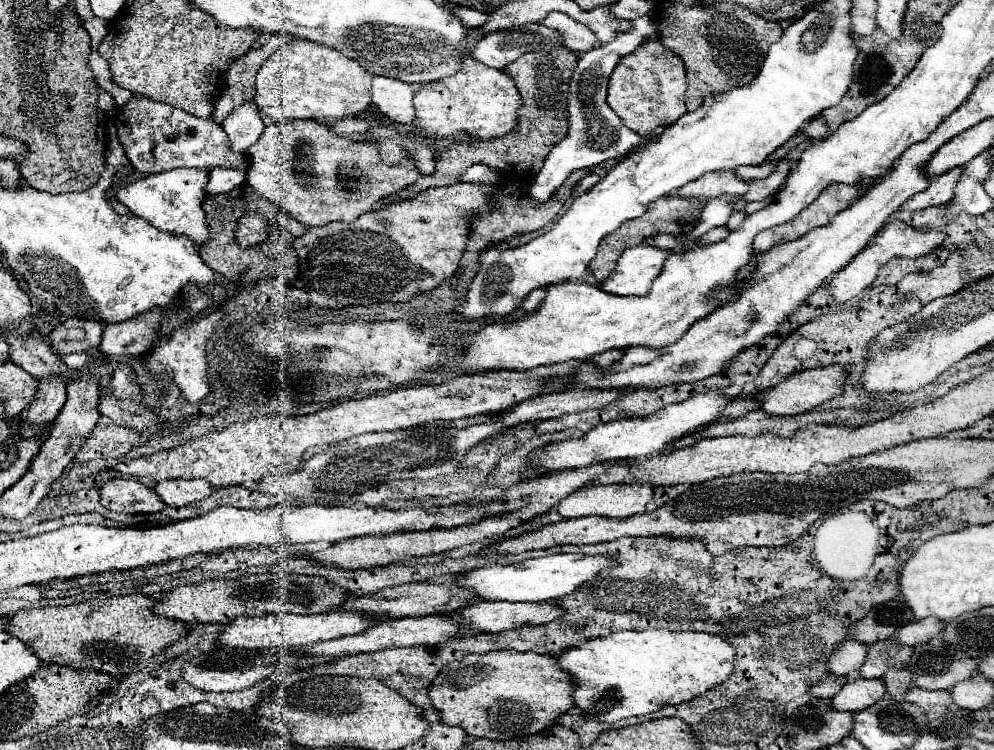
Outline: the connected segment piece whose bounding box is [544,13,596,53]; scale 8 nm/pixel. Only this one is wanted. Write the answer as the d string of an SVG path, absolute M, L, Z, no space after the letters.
M550 13L550 15L544 19L544 25L554 27L554 29L560 25L558 31L564 33L564 43L568 45L568 49L572 49L572 51L576 51L576 53L586 53L588 49L592 49L592 47L596 45L594 33L592 33L586 25L570 19L568 15Z

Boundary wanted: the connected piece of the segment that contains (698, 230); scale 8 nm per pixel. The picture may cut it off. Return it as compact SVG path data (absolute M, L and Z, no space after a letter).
M722 195L714 201L710 201L710 205L706 205L706 211L704 211L704 217L700 223L696 223L696 227L686 235L688 241L694 241L698 239L700 235L704 235L708 229L712 227L718 227L718 225L726 225L732 209L730 209L730 195Z

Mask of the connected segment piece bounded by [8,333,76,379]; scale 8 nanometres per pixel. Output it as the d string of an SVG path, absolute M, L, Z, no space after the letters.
M34 333L30 339L20 339L14 335L8 335L8 343L12 345L10 359L26 369L34 379L50 377L50 375L64 375L66 379L74 377L76 371L68 369L56 353L50 351L50 345L42 341L40 333Z

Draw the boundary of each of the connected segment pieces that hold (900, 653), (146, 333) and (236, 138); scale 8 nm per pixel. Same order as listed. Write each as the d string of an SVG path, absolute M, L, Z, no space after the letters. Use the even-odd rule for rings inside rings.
M892 639L878 641L868 647L866 661L862 663L862 669L858 673L860 677L866 677L866 679L880 679L890 667L896 667L896 669L906 667L906 663L910 661L910 655L912 655L912 647L898 645Z
M142 313L134 321L122 321L118 325L108 325L102 335L100 351L106 355L140 355L158 341L158 313Z
M246 101L246 105L234 109L234 113L226 117L222 127L230 137L230 145L234 145L238 153L246 153L248 147L254 145L264 131L264 123L254 101Z

